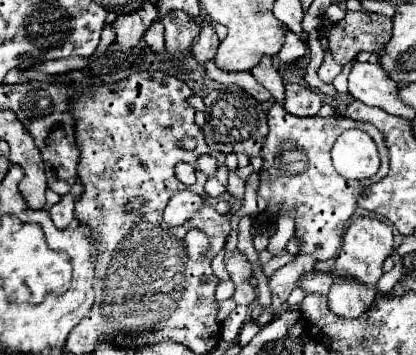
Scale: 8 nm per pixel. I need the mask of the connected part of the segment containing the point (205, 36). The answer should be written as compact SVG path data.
M203 23L201 31L199 31L199 37L197 41L193 43L193 55L197 59L197 63L205 63L209 59L215 57L217 53L217 47L219 47L219 39L217 39L217 33L213 29L213 23Z

